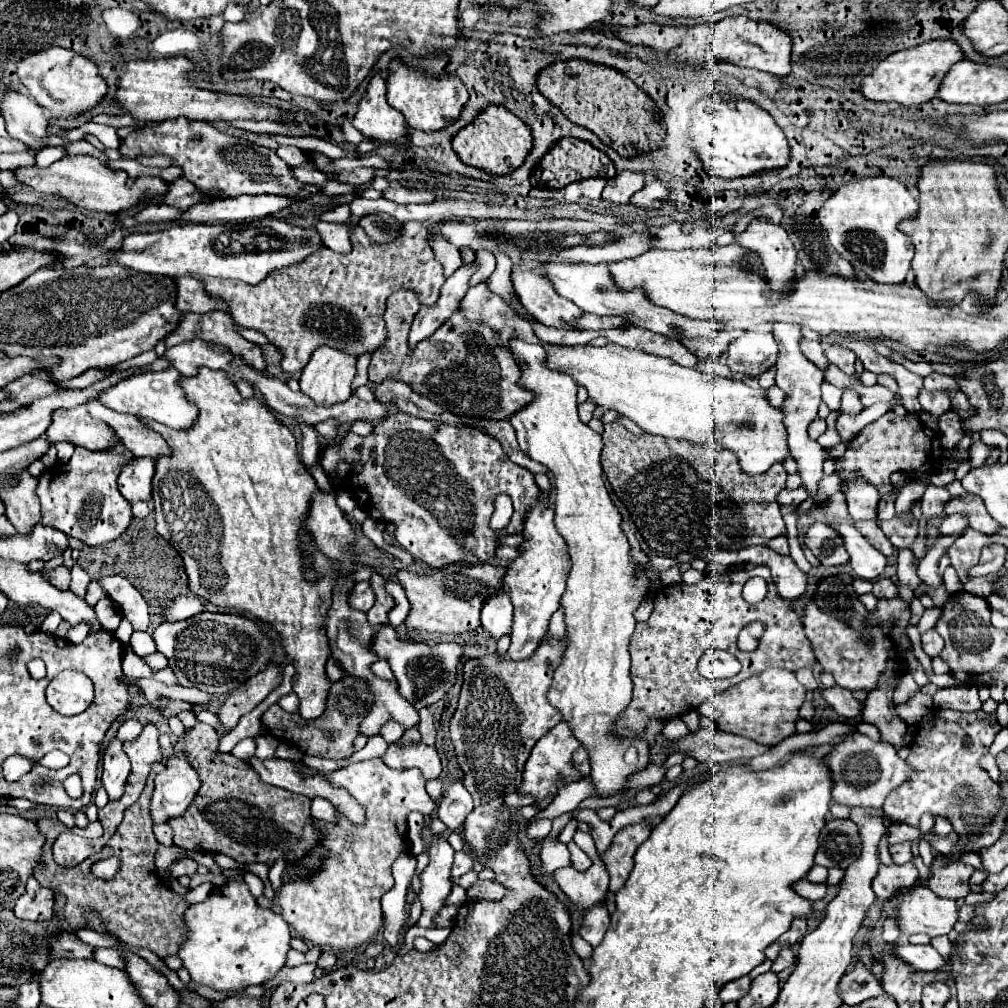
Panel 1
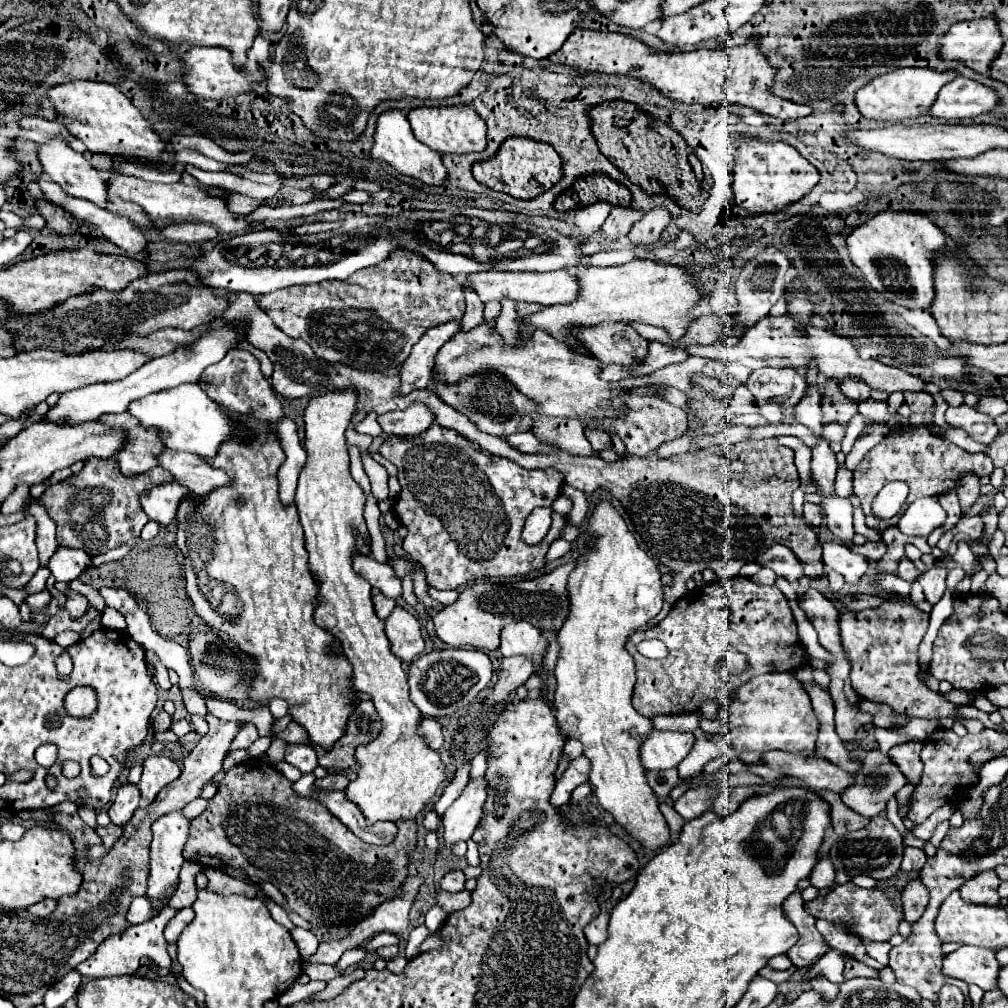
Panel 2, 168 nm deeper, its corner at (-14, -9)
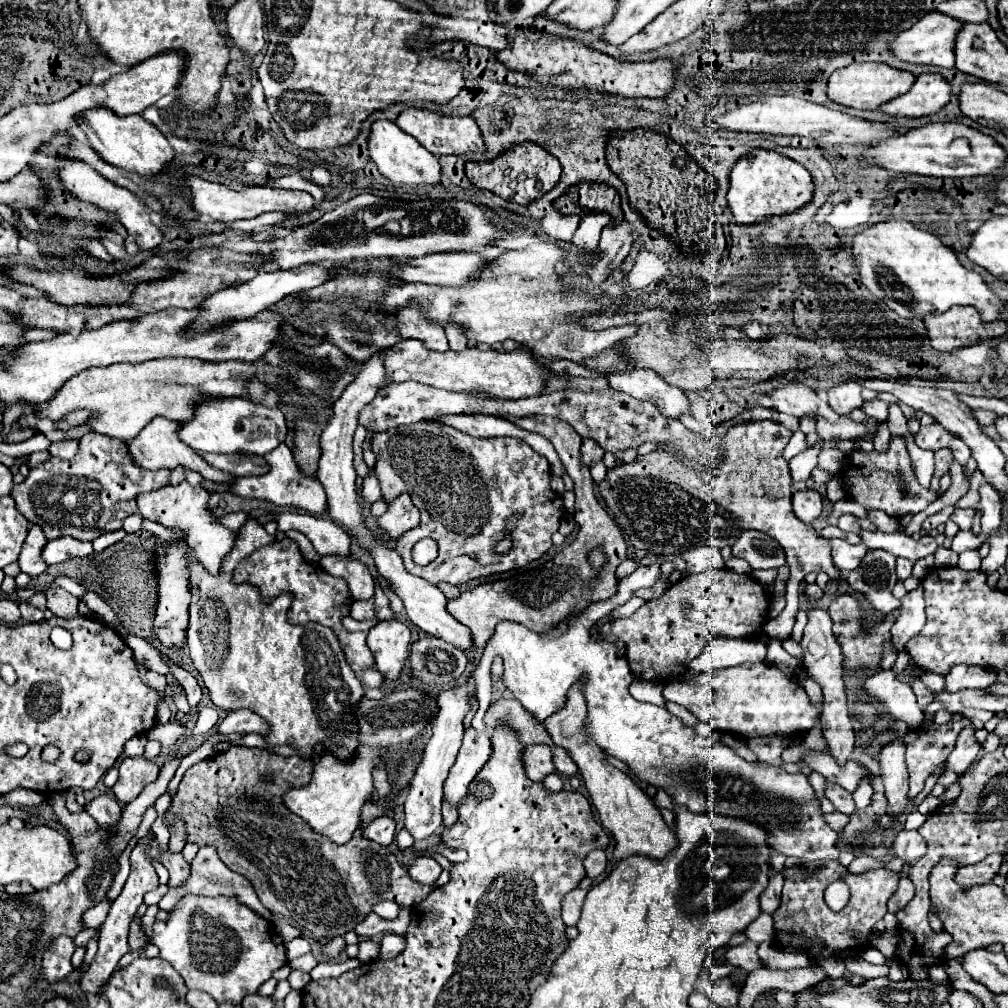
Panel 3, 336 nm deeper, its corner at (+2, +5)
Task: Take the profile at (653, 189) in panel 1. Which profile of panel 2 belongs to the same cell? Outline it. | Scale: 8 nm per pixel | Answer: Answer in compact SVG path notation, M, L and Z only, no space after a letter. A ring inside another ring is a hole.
M654 208L654 210L648 210L630 230L628 238L634 242L634 244L652 244L660 238L662 230L670 224L672 216L668 214L666 208Z

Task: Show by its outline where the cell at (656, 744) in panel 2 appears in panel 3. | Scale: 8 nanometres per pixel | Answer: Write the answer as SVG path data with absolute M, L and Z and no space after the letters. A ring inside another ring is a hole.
M658 556L658 560L654 564L636 568L634 574L620 580L620 588L614 598L590 604L572 624L568 624L566 632L562 632L558 636L550 636L544 640L542 636L530 632L528 628L524 628L520 624L500 622L496 626L496 632L490 638L484 654L488 654L488 650L496 650L496 654L500 654L504 658L504 674L502 674L504 686L514 694L516 700L520 700L524 710L528 710L532 716L536 716L536 720L540 724L548 716L552 716L552 714L560 712L560 708L564 708L564 704L568 700L566 696L568 696L568 690L572 684L584 682L582 692L584 692L586 706L588 706L588 714L584 720L584 734L590 736L598 744L598 748L602 748L604 754L610 754L610 756L622 760L624 764L628 764L628 768L634 772L634 776L638 780L648 782L656 788L662 788L676 806L686 806L694 814L730 816L730 818L754 822L768 832L768 844L772 844L774 850L778 850L784 856L800 858L804 864L820 864L820 862L834 860L836 858L836 850L834 850L836 832L824 822L824 814L820 810L820 798L816 796L814 788L810 786L806 774L802 774L802 772L790 774L782 768L764 766L764 778L762 778L760 766L746 762L732 748L722 744L720 740L698 736L694 732L694 728L682 724L680 718L672 716L662 706L634 700L628 694L628 686L634 676L628 668L626 658L618 656L616 642L592 638L594 622L608 616L608 612L612 612L616 606L628 602L630 596L638 588L648 588L648 586L656 584L658 576L660 576L660 564L666 560L670 560L670 556Z

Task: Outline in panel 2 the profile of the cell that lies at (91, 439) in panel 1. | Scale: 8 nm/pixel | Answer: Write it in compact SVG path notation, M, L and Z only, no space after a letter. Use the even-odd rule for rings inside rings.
M128 412L104 414L98 418L98 422L102 426L108 426L110 430L120 430L124 434L124 446L110 456L118 462L122 474L136 476L158 466L156 456L160 454L164 444L156 432L144 430Z

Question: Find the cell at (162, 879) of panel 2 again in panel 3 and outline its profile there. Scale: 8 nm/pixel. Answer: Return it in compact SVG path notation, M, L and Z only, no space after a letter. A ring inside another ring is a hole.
M142 838L136 848L132 850L132 856L130 856L130 876L124 884L124 890L120 892L120 896L112 902L110 906L110 912L108 912L108 920L104 920L102 928L100 928L100 946L98 946L98 952L92 960L92 964L88 966L86 974L82 974L80 978L80 986L86 994L98 994L100 988L108 982L108 976L112 976L112 972L116 970L120 958L128 952L128 924L132 920L132 916L136 914L138 906L142 904L142 898L146 892L154 890L158 886L158 876L154 872L154 866L152 866L152 860L146 856L146 838Z

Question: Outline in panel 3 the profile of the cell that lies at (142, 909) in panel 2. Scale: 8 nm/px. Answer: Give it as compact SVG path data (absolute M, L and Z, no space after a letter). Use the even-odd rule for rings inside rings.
M104 900L104 902L100 902L100 904L92 906L92 908L88 908L88 912L84 912L82 922L80 922L82 928L100 928L102 922L106 920L106 916L108 916L110 904L112 904L112 902Z

